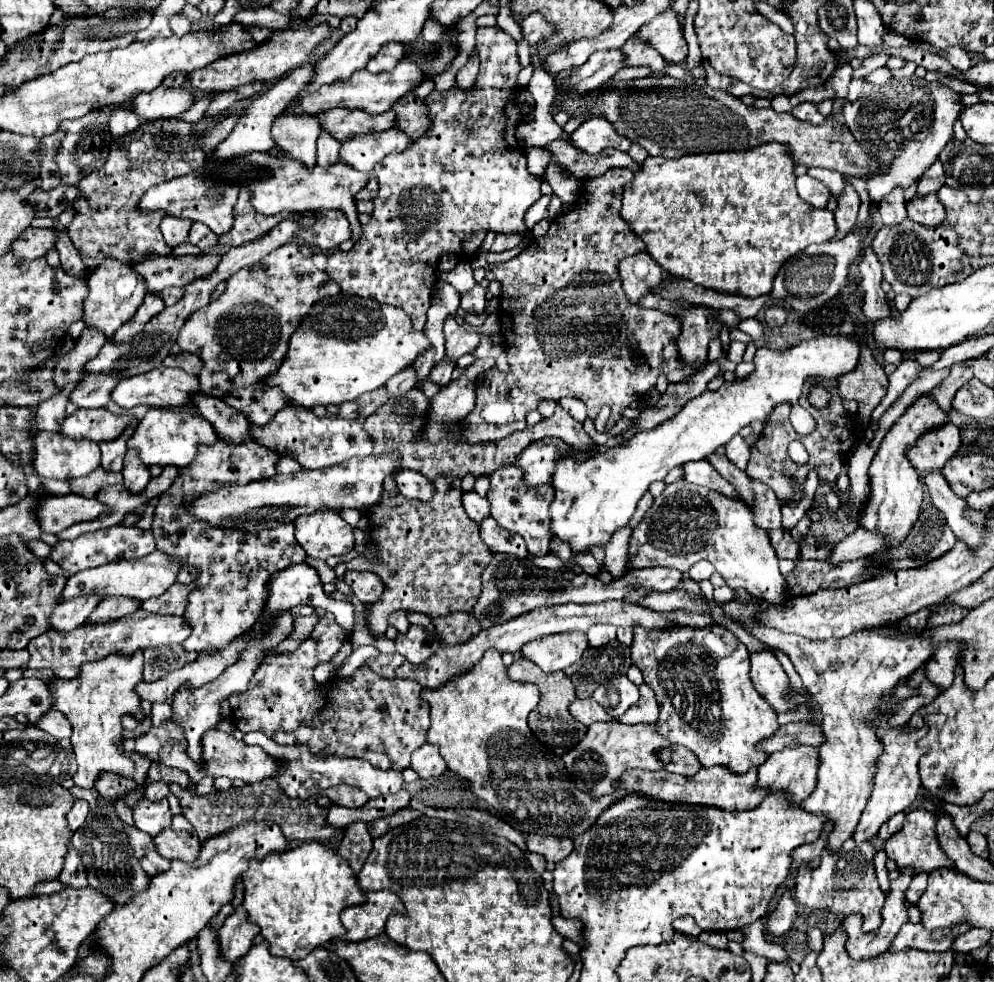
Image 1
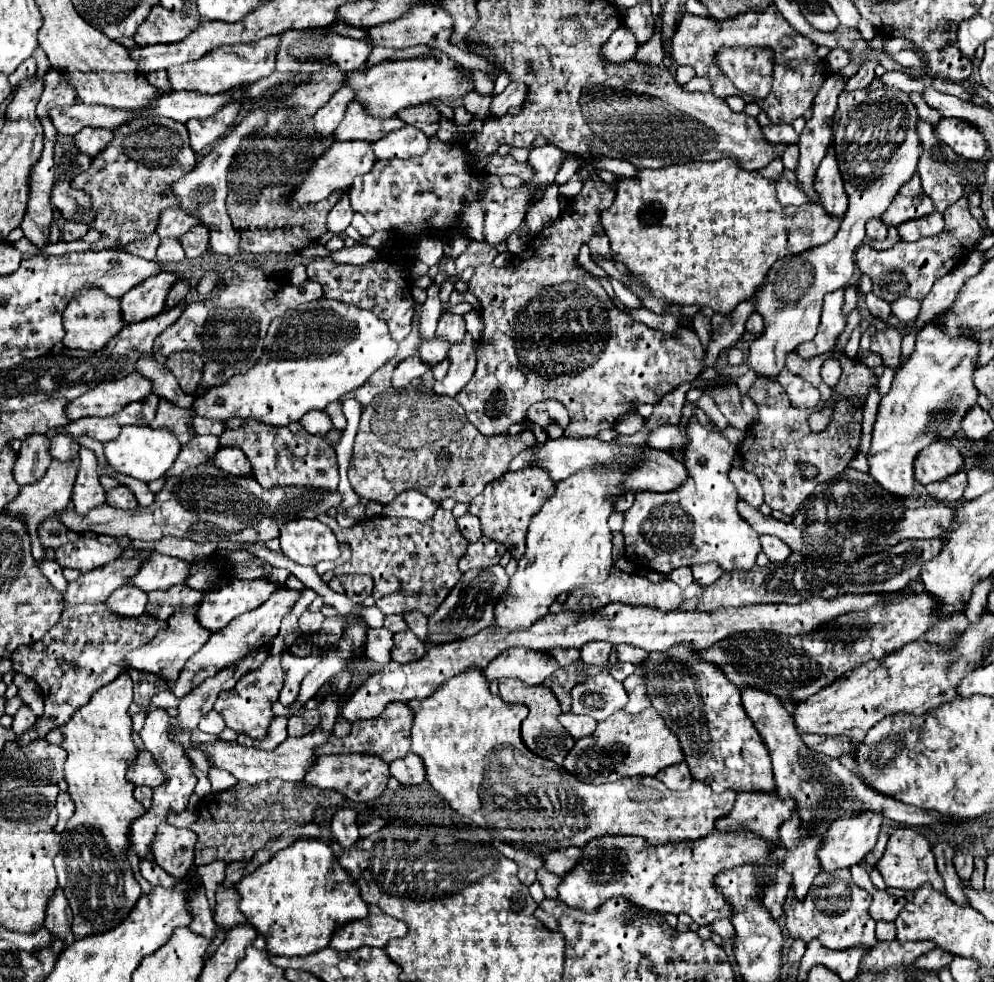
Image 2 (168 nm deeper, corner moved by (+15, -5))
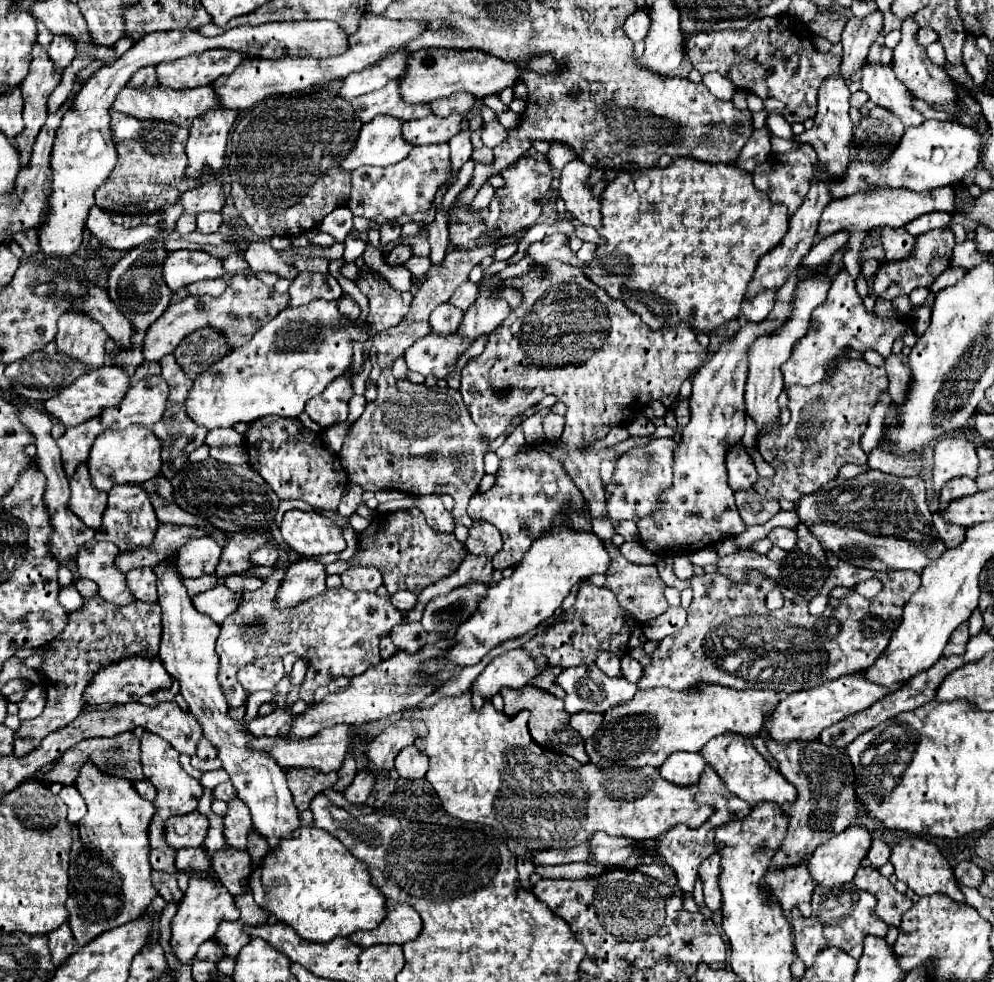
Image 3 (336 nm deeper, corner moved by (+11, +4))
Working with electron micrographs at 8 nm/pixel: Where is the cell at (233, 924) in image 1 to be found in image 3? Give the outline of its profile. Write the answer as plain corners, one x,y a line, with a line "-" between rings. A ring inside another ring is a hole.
233,846
221,848
213,854
213,870
217,872
221,884
233,894
245,892
245,878
251,874
251,856
247,850

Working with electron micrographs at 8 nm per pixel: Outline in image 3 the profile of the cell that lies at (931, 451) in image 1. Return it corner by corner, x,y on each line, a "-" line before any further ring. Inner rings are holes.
943,438
935,444
935,466
931,492
939,492
945,482
957,476
977,478
977,452
975,446
965,438

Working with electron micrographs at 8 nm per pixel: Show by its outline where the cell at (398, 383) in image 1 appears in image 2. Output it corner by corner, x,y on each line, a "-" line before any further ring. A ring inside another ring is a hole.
409,357
401,363
397,363
395,371
393,371
393,377
391,377
391,387
405,387
409,385
413,379
421,377
429,367
421,363
419,357

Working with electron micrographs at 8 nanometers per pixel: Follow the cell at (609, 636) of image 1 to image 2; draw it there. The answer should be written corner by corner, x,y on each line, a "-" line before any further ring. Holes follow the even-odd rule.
585,643
585,647
581,647
581,659
589,665
603,665
607,663
611,649
611,643

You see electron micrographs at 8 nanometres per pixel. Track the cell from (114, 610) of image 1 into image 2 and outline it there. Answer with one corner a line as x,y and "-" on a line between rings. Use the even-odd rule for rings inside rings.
123,585
117,591
113,591
113,595
109,595
105,607
109,607
109,611
121,617
137,617
145,613
145,603
147,603
147,595
143,591

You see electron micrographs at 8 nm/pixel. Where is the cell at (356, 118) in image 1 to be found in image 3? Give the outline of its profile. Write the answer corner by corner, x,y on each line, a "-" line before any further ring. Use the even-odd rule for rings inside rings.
399,80
389,82
385,88
357,96
353,100
355,114
363,122
371,122
377,114
389,114
401,120
419,120
431,114
429,104
405,104
399,96

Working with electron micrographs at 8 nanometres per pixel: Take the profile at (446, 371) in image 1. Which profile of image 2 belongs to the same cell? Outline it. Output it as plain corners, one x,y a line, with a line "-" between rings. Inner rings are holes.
433,339
433,341
427,341
423,347
419,347
419,357
425,365
435,367
437,363
441,363
447,357
447,351
449,351
449,345
445,341

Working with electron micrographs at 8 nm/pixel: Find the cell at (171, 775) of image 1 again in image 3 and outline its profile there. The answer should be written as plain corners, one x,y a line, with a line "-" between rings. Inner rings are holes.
123,732
123,734
111,736
111,738
91,738
91,740
83,740
77,746
65,750
65,754
61,758
61,764
53,772
47,772
47,776
49,776
51,782
61,782
65,786
67,784
75,784
81,766
91,760
103,774
137,782
137,780
145,778
139,754
141,754
141,750
139,750
139,738
133,732

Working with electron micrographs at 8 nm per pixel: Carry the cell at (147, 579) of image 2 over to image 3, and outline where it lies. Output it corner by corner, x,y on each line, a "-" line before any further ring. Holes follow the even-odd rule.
211,536
193,538
181,546
177,556
177,570
183,578
199,578
203,574
213,574
221,558
221,546

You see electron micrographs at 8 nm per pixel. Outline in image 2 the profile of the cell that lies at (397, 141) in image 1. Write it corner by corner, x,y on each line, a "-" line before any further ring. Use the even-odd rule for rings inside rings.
407,125
381,137
377,143
371,143
371,147
377,159
409,159
427,151
427,137
423,131

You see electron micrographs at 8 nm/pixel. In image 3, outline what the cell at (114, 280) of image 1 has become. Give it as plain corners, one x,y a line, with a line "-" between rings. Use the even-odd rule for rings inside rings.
63,314
57,324
55,344
57,352
67,354
81,364
99,368
105,364
105,330
83,314

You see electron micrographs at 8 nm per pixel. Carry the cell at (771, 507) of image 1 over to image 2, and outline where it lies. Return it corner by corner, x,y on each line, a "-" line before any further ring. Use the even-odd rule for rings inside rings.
739,467
739,469
729,471
729,479
737,487
739,497
745,499
749,505
759,507
763,503
763,489
761,489
759,479
753,473
747,473

